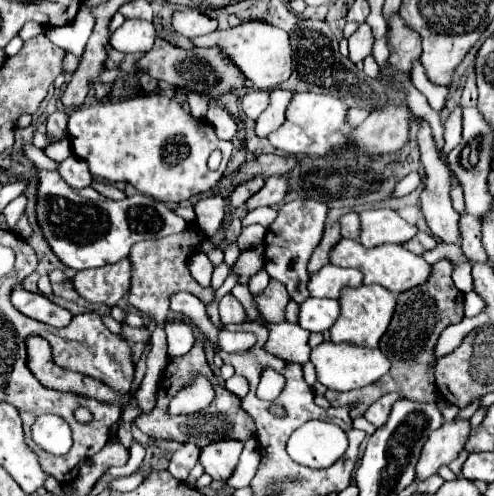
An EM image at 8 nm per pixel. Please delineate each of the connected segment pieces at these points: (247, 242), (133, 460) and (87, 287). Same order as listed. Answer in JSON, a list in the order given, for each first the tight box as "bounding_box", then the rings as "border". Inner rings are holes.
[{"bounding_box":[237,224,267,251],"border":[[[258,224],[242,228],[241,234],[237,239],[238,247],[242,251],[262,244],[266,232],[267,229]]]},{"bounding_box":[106,439,146,477],"border":[[[134,439],[131,442],[129,451],[130,458],[124,468],[112,467],[106,471],[106,474],[114,477],[124,477],[135,473],[140,468],[146,452],[144,447]]]},{"bounding_box":[74,260,130,306],"border":[[[120,260],[116,264],[110,266],[102,266],[102,268],[92,268],[92,270],[82,270],[74,276],[74,288],[78,290],[78,294],[82,298],[86,298],[88,302],[100,302],[106,306],[116,306],[118,300],[130,290],[130,262],[128,260]]]}]

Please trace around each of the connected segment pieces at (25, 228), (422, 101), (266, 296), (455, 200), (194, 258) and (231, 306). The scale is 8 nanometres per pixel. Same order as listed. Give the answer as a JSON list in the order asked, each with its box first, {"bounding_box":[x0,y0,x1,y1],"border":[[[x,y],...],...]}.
[{"bounding_box":[16,212,34,240],"border":[[[24,212],[24,214],[20,216],[20,220],[16,222],[16,234],[18,234],[22,240],[30,240],[30,238],[32,238],[32,232],[34,232],[34,228],[30,226],[28,214]]]},{"bounding_box":[394,74,446,164],"border":[[[394,74],[394,80],[396,82],[402,82],[404,88],[408,90],[408,104],[412,112],[416,117],[423,117],[432,128],[433,138],[436,142],[436,149],[440,159],[446,164],[446,154],[443,152],[442,148],[444,146],[443,139],[443,126],[440,120],[439,112],[436,112],[428,104],[428,100],[412,86],[410,78],[406,78],[404,74]]]},{"bounding_box":[256,280,290,322],"border":[[[270,280],[264,294],[256,296],[256,302],[258,302],[258,308],[260,308],[262,316],[264,316],[264,320],[268,320],[268,322],[286,320],[284,310],[286,310],[286,304],[290,302],[290,296],[288,296],[286,288],[282,286],[282,282]]]},{"bounding_box":[450,174,466,214],"border":[[[453,174],[451,176],[451,188],[452,189],[450,191],[450,196],[454,209],[459,214],[466,214],[462,188],[460,188],[458,181],[456,180],[456,178],[454,178]]]},{"bounding_box":[188,254,214,286],"border":[[[193,254],[188,261],[188,268],[192,277],[201,286],[210,286],[214,265],[205,254]]]},{"bounding_box":[218,294,246,324],"border":[[[226,294],[220,300],[218,310],[223,324],[242,324],[246,320],[244,306],[232,294]]]}]

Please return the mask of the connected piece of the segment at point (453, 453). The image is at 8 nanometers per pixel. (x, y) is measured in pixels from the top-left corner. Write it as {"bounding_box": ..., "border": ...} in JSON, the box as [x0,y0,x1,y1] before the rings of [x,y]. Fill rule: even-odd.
{"bounding_box":[416,420,468,480],"border":[[[452,420],[446,422],[438,432],[432,432],[416,464],[416,480],[426,480],[428,476],[436,474],[442,466],[448,466],[452,460],[456,460],[468,440],[468,434],[468,420]]]}

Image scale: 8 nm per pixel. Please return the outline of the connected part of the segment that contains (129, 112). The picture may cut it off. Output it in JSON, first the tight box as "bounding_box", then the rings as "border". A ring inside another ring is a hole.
{"bounding_box":[68,94,232,202],"border":[[[164,94],[132,96],[116,102],[80,106],[70,114],[68,124],[76,124],[76,132],[68,134],[72,148],[76,148],[74,154],[90,164],[94,176],[104,178],[108,182],[130,182],[138,192],[158,198],[160,202],[184,202],[196,194],[210,192],[222,178],[232,154],[232,142],[220,142],[214,128],[206,120],[192,118],[190,112],[186,112],[176,100]],[[216,148],[222,150],[224,160],[222,166],[216,172],[212,172],[208,170],[206,160]]]}

